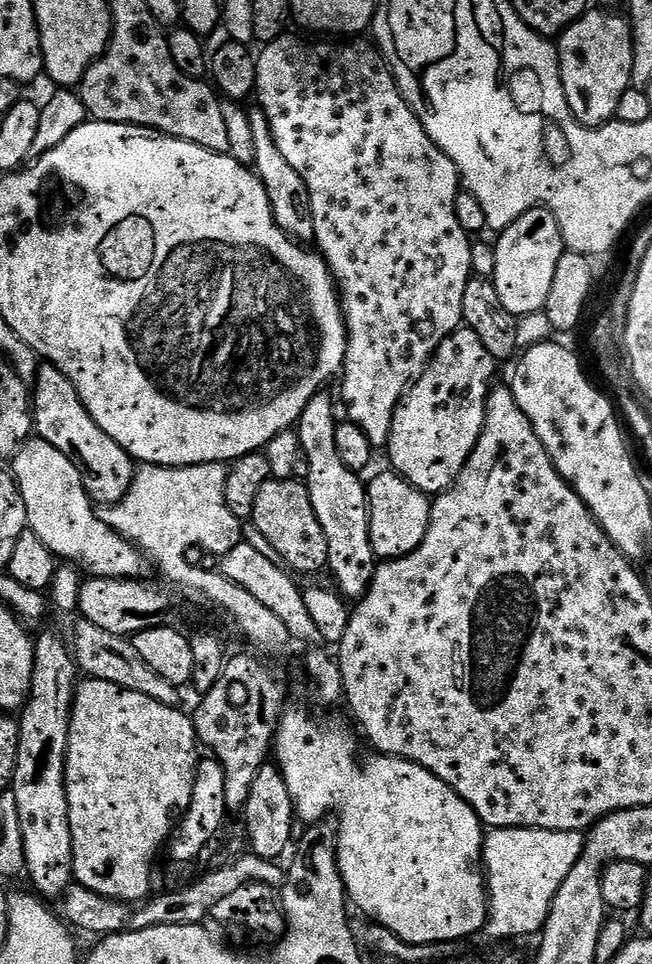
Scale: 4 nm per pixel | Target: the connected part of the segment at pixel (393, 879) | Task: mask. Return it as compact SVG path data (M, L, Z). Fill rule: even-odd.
M285 707L280 714L280 725L276 727L274 760L280 765L280 773L286 782L286 790L290 790L292 805L296 808L297 817L301 821L304 819L308 820L304 822L320 822L328 818L331 812L337 812L340 815L340 824L338 823L336 828L336 861L347 899L351 901L354 908L354 903L356 903L360 914L377 924L386 926L386 930L394 930L396 937L405 940L408 944L441 946L440 944L446 943L447 940L464 940L467 936L474 935L475 932L479 933L489 920L488 890L483 865L485 825L481 824L478 814L474 814L470 805L450 786L446 786L442 778L430 774L430 770L397 756L371 754L372 756L364 756L360 760L361 737L354 731L353 725L347 719L345 720L319 720L318 717L311 716L304 708Z

